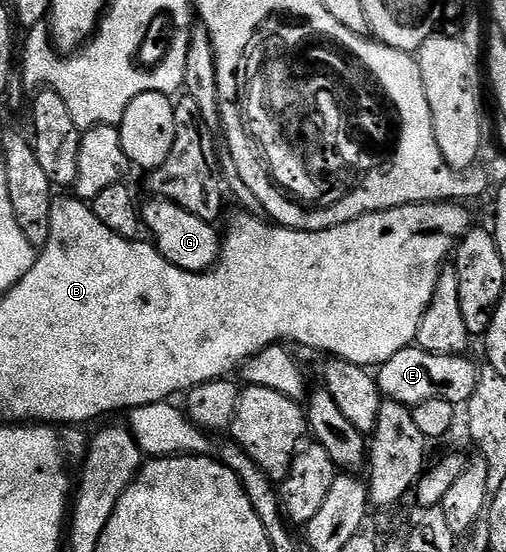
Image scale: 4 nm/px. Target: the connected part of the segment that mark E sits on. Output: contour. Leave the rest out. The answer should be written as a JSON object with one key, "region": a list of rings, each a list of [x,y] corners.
{"region":[[[412,344],[378,367],[379,391],[384,399],[400,402],[412,408],[420,406],[430,398],[466,404],[477,388],[479,369],[478,365],[471,363],[463,354],[425,352],[419,345]]]}

